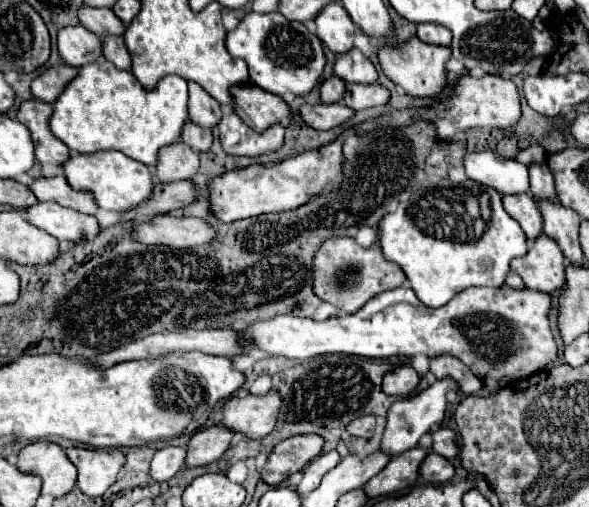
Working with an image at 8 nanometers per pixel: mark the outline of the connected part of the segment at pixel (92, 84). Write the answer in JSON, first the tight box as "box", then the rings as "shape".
{"box":[49,60,189,166],"shape":[[[99,60],[87,64],[79,70],[79,74],[67,84],[63,94],[53,106],[53,116],[49,120],[51,132],[69,146],[71,152],[77,154],[95,154],[101,150],[119,150],[133,160],[139,160],[147,166],[157,166],[157,152],[163,146],[171,146],[179,142],[183,126],[189,122],[187,112],[187,82],[179,76],[165,76],[155,90],[147,92],[135,80],[129,70],[117,70],[111,62]]]}

